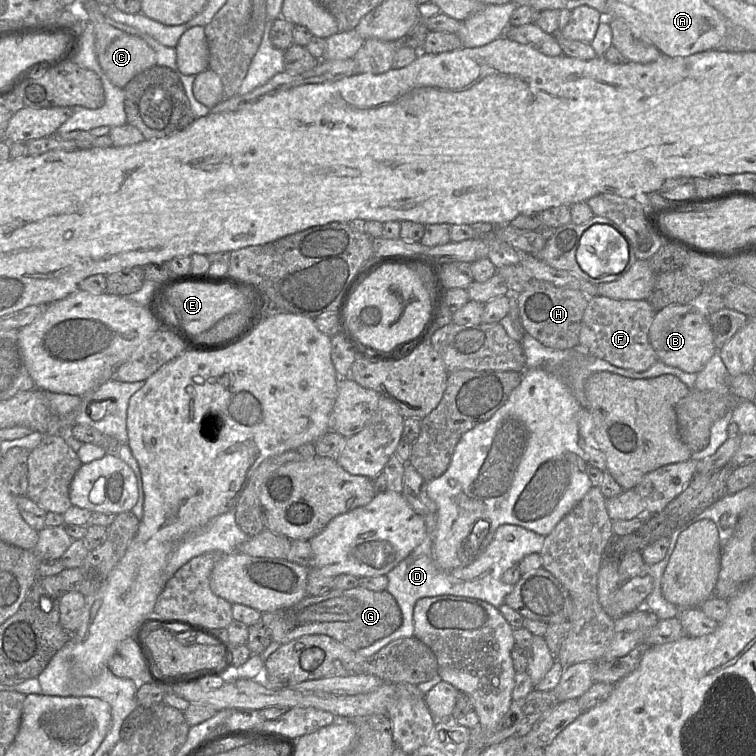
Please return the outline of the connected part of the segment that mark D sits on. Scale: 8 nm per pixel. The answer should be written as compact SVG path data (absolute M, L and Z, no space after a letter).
M512 524L499 526L492 541L474 558L465 562L461 567L452 570L440 569L433 559L433 537L436 525L428 530L423 541L401 562L387 574L386 591L397 601L402 612L402 624L391 635L377 640L368 647L357 651L359 655L370 657L390 642L414 636L413 611L415 603L424 597L453 595L471 597L490 603L498 608L504 603L505 597L514 586L502 580L503 573L513 565L519 563L526 555L540 553L545 537L524 527Z

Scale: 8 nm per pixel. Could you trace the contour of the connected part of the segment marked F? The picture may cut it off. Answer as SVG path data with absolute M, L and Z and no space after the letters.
M604 296L589 299L581 321L579 346L587 354L608 361L614 366L642 372L658 357L649 339L655 310L644 300L614 300Z

